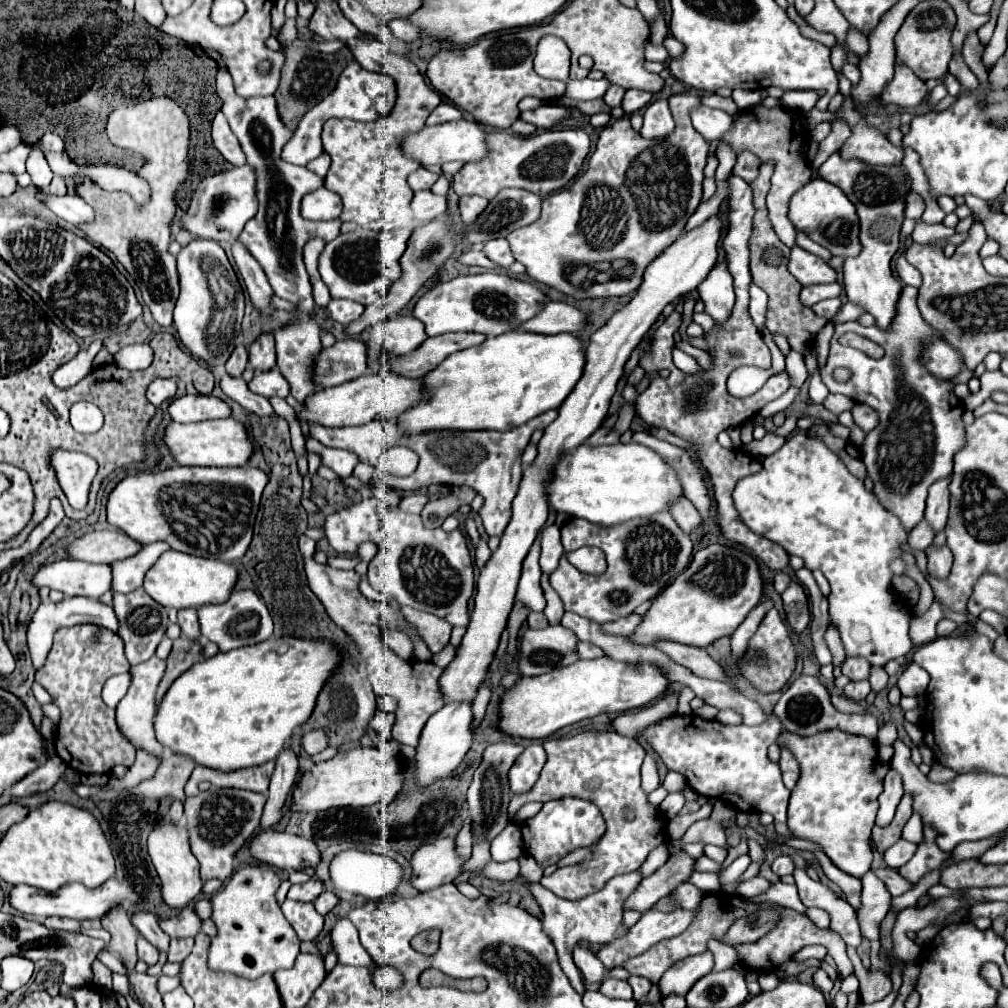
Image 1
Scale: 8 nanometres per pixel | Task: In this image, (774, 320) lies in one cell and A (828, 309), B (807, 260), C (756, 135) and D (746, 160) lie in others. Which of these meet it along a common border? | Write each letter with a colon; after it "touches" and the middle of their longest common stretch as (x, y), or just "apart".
A: touches (819, 314)
B: touches (790, 271)
C: touches (766, 205)
D: touches (758, 173)

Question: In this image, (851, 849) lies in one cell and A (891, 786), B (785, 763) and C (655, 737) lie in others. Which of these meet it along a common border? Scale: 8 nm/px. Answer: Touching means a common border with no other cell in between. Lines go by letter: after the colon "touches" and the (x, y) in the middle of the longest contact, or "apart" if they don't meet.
A: touches (878, 802)
B: touches (796, 762)
C: touches (787, 814)

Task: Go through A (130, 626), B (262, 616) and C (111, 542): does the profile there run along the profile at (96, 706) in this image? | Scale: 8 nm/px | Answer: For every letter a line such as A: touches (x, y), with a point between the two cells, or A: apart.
A: touches (123, 649)
B: apart
C: apart

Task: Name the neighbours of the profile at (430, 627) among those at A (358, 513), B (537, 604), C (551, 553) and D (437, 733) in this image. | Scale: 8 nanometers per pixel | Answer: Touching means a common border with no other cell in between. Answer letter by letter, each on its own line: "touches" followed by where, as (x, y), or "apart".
A: touches (428, 612)
B: apart
C: apart
D: apart

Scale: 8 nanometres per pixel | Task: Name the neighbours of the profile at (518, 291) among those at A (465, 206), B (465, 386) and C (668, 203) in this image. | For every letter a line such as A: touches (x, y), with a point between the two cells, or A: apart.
A: apart
B: touches (500, 334)
C: touches (531, 281)

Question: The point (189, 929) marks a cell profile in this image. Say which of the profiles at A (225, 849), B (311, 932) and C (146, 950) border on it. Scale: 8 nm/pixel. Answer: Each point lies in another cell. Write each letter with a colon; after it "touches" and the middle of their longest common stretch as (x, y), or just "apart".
A: apart
B: apart
C: apart

